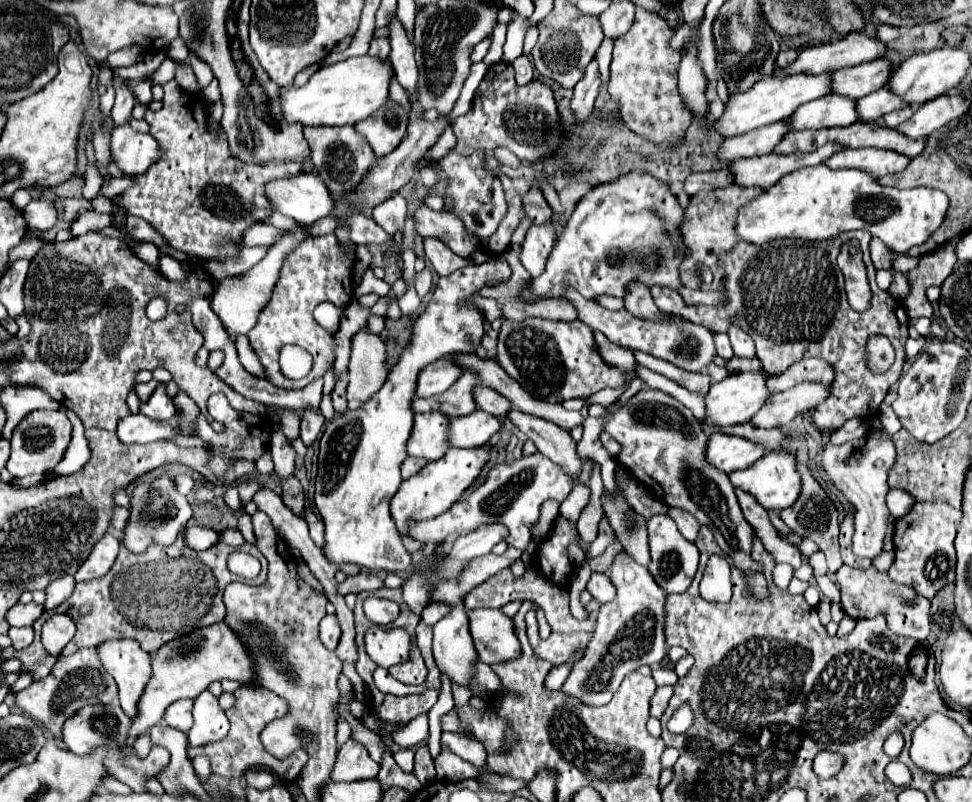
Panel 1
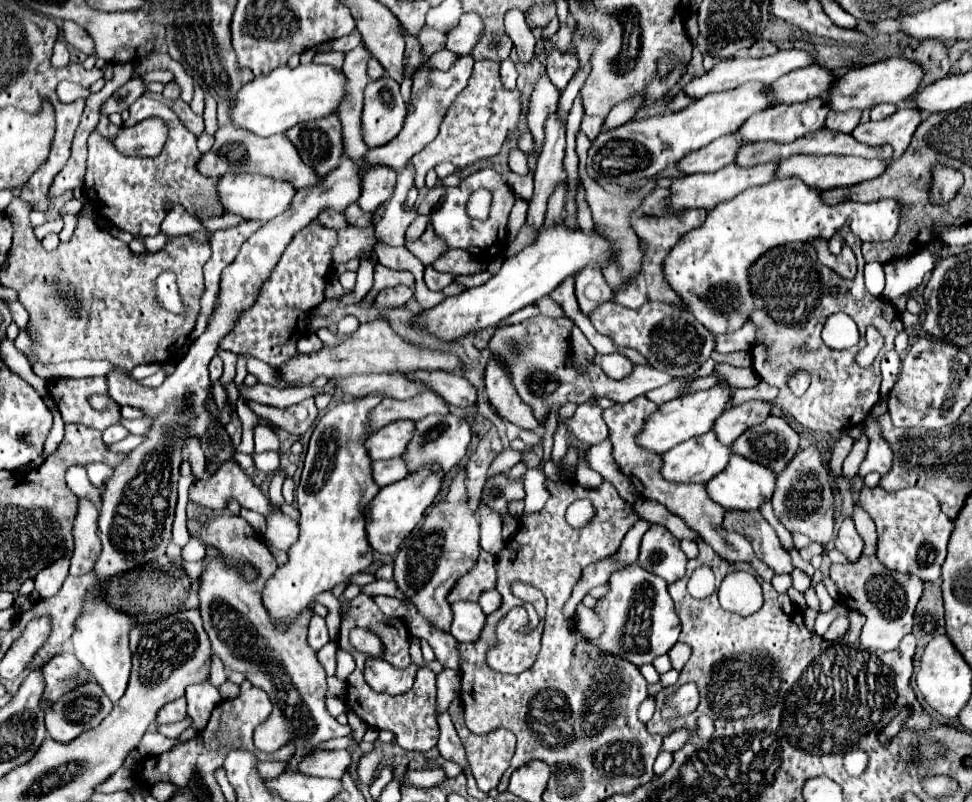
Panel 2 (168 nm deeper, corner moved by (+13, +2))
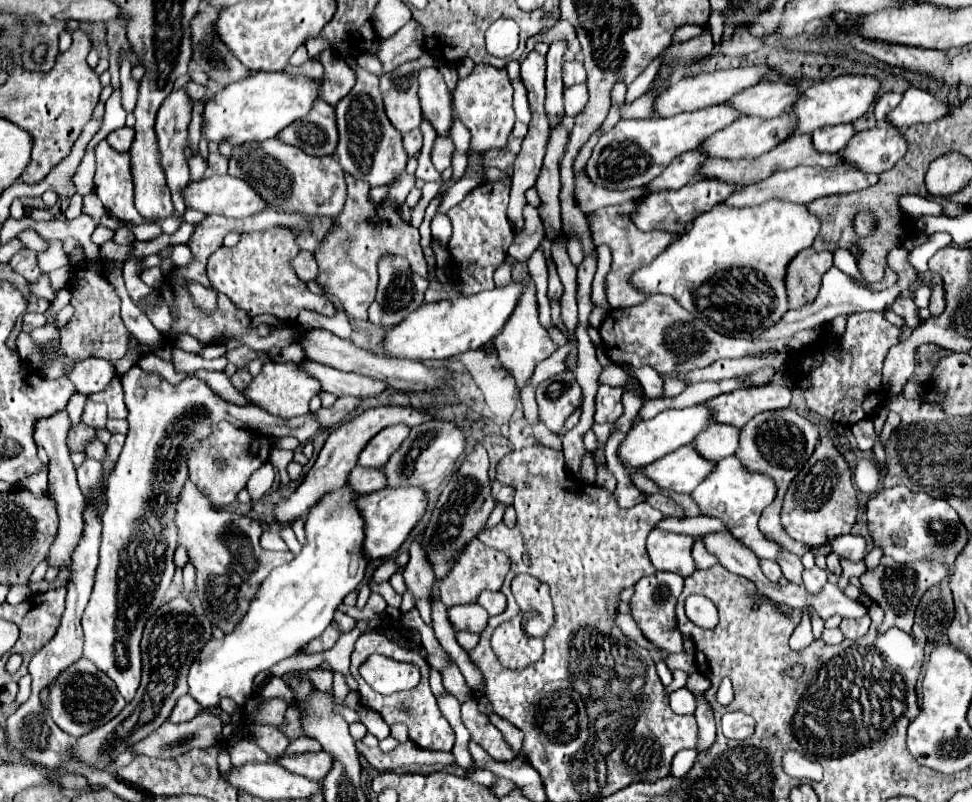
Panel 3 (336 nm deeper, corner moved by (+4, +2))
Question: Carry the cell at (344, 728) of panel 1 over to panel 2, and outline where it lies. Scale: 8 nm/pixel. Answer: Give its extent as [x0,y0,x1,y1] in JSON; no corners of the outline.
[325,696,345,718]

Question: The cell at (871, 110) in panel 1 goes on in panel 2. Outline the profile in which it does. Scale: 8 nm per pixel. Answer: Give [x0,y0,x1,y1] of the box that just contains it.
[825,110,861,134]

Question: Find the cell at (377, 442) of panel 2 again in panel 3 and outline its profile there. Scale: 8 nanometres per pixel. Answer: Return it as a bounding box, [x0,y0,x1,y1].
[358,424,410,468]

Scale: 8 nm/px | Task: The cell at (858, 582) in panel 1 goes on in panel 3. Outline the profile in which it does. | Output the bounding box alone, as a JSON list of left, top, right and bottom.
[860,556,948,634]

